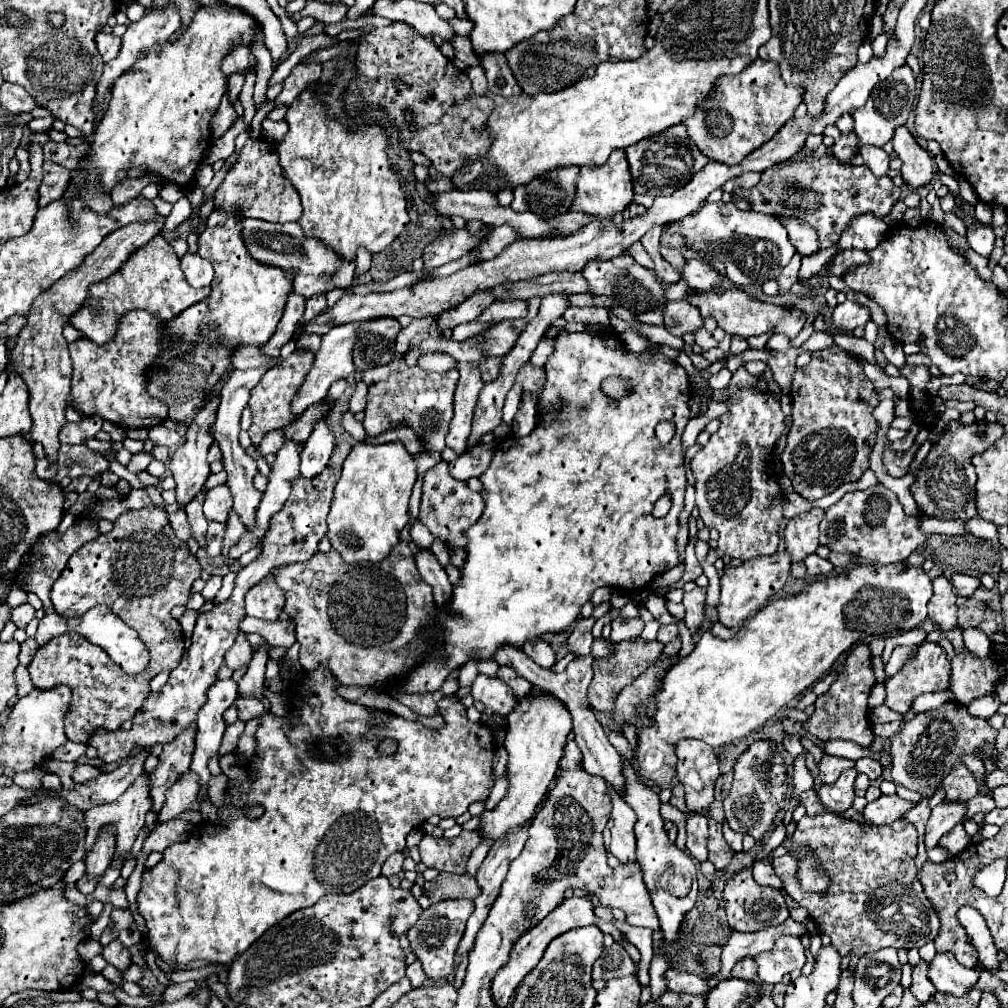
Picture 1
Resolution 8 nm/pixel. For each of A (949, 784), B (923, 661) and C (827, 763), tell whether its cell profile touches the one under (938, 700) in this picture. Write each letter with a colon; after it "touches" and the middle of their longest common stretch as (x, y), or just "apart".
A: touches (935, 708)
B: touches (925, 693)
C: apart

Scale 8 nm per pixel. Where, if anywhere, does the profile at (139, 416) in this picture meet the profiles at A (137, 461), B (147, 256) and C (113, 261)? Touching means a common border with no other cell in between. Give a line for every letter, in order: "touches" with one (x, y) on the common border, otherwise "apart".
A: apart
B: touches (119, 321)
C: touches (71, 373)

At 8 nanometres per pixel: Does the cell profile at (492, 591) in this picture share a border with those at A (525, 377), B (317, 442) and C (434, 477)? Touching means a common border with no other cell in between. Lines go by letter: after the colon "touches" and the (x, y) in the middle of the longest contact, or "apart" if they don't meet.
A: touches (544, 382)
B: apart
C: touches (475, 521)

